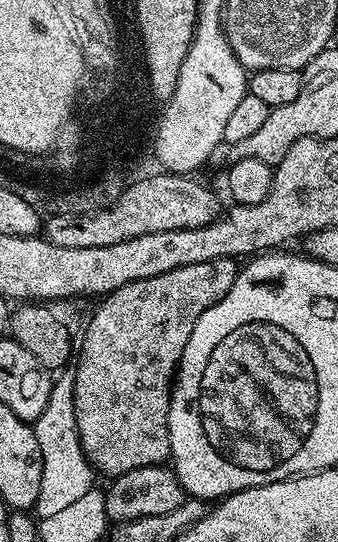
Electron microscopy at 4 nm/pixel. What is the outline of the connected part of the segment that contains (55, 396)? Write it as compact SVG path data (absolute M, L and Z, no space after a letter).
M74 367L62 369L52 381L47 406L43 408L39 418L32 423L43 461L43 479L40 483L39 496L33 507L34 513L39 518L50 517L64 510L95 486L95 480L93 480L95 470L86 458L85 451L82 450L82 444L78 438L78 426L75 422Z

